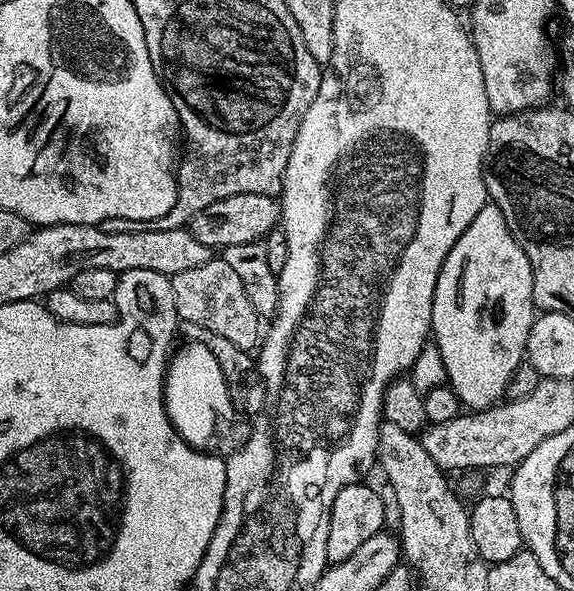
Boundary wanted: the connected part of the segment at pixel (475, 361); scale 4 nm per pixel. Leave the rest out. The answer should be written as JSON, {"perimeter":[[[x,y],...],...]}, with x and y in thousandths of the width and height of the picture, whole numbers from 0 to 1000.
{"perimeter":[[[848,345],[829,359],[829,372],[808,386],[808,399],[787,413],[787,426],[780,426],[767,453],[760,494],[753,501],[753,579],[767,589],[777,646],[807,689],[831,697],[852,694],[876,679],[899,623],[916,606],[916,577],[932,536],[927,447],[920,447],[913,420],[906,420],[883,386],[878,359],[859,345]]]}

